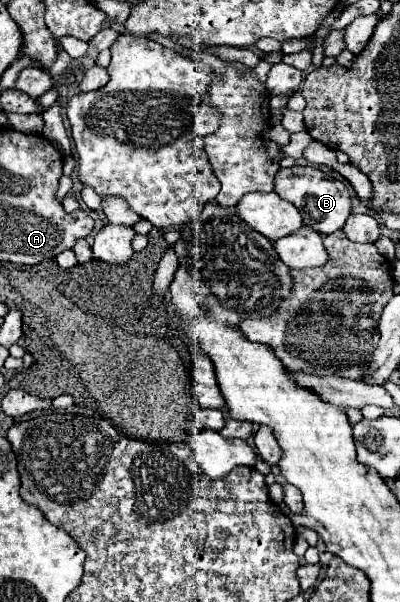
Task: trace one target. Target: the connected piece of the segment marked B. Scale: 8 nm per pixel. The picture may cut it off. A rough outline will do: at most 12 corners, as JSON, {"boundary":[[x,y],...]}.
{"boundary":[[311,165],[279,169],[275,193],[321,235],[351,215],[347,187]]}

